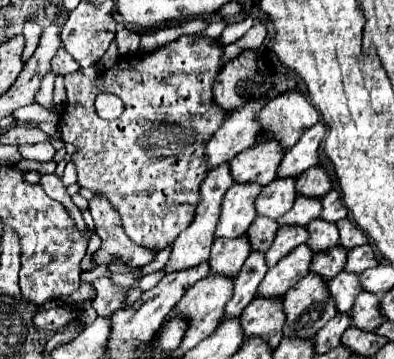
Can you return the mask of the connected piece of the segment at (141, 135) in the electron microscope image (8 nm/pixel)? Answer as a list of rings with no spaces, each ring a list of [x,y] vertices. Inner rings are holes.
[[[182,35],[152,53],[126,57],[122,63],[96,79],[88,79],[80,69],[64,77],[68,103],[60,121],[60,137],[64,143],[76,145],[76,153],[72,155],[72,163],[78,171],[76,183],[98,195],[106,195],[110,205],[118,211],[126,235],[142,247],[162,249],[174,243],[174,239],[194,221],[200,197],[198,191],[208,175],[206,143],[228,117],[226,111],[222,111],[222,107],[218,107],[212,99],[212,85],[220,71],[222,55],[224,45],[218,39]],[[102,91],[114,93],[124,101],[124,113],[120,119],[104,121],[96,115],[94,99]]]

